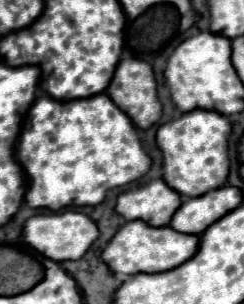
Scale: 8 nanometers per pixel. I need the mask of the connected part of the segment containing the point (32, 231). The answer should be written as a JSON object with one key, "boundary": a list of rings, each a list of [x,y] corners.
{"boundary":[[[67,210],[59,214],[37,214],[29,218],[23,226],[23,236],[25,236],[25,242],[37,252],[41,252],[43,256],[55,262],[63,262],[63,260],[79,260],[91,248],[91,244],[99,238],[99,228],[83,212]]]}

